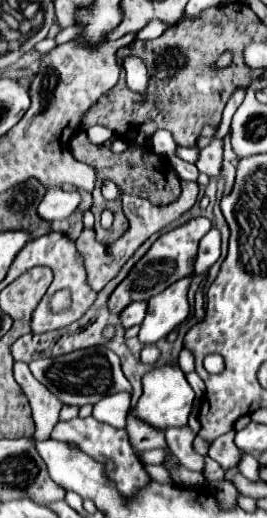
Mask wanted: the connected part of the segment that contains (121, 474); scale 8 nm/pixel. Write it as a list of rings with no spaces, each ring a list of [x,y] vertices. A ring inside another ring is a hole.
[[[89,416],[89,418],[73,418],[69,422],[57,422],[53,432],[51,432],[51,438],[59,440],[59,442],[77,444],[83,452],[87,452],[95,460],[99,460],[99,462],[103,460],[103,464],[107,466],[107,472],[111,474],[111,478],[117,486],[117,490],[127,498],[133,496],[133,492],[137,492],[139,488],[149,484],[149,474],[143,470],[141,462],[137,460],[135,450],[129,442],[129,436],[125,430],[117,430],[117,428],[103,424],[103,422],[95,420],[93,416]]]

